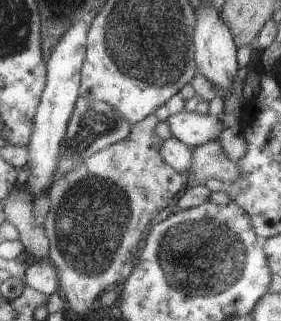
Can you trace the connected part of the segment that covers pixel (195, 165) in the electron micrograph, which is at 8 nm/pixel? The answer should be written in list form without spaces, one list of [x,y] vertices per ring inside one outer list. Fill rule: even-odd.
[[[218,140],[190,148],[190,151],[190,169],[183,173],[187,184],[204,185],[206,180],[233,182],[239,176],[235,162],[223,154]]]

